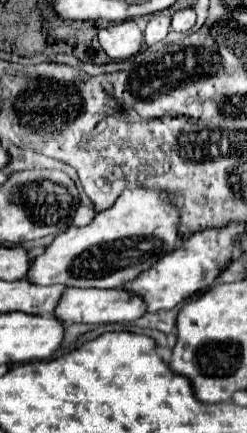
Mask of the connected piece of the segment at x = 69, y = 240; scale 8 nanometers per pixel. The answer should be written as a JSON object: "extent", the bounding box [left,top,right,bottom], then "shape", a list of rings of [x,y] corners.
{"extent":[27,188,181,288],"shape":[[[129,188],[117,198],[117,202],[111,208],[99,212],[91,224],[81,228],[71,226],[67,232],[59,234],[51,242],[51,246],[47,246],[47,250],[33,260],[27,280],[33,284],[65,284],[77,288],[119,288],[127,282],[133,282],[141,272],[155,266],[159,258],[177,248],[177,244],[181,242],[179,222],[181,214],[175,208],[167,190]]]}

